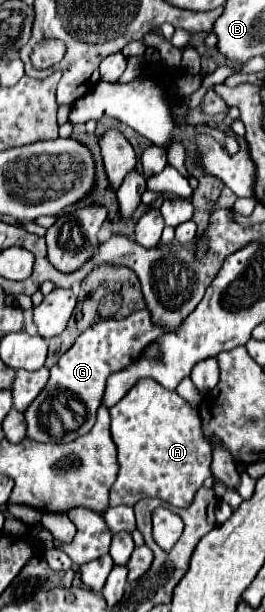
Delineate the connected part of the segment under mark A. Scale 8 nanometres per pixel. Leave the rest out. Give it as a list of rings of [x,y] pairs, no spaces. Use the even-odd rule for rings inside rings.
[[[141,379],[133,385],[127,395],[109,409],[111,413],[111,437],[117,445],[119,471],[117,481],[111,487],[109,507],[117,505],[135,505],[141,499],[157,497],[175,507],[187,507],[193,501],[195,491],[203,485],[207,477],[211,477],[211,445],[203,437],[201,419],[195,409],[187,401],[183,401],[177,393],[163,389],[155,379]]]

